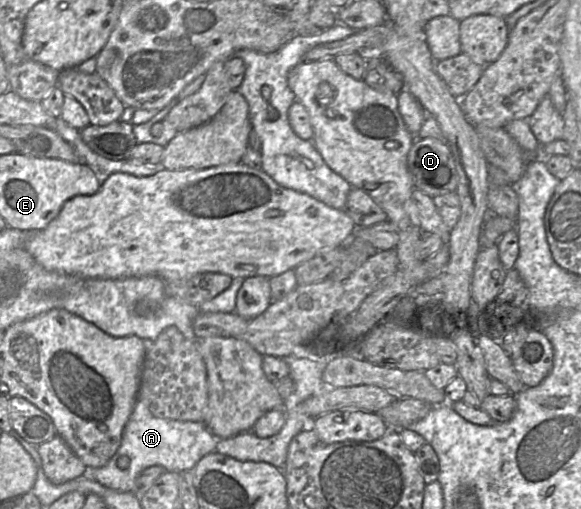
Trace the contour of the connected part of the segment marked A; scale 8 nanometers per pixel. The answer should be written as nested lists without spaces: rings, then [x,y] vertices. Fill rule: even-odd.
[[[137,399],[124,428],[121,444],[109,461],[99,468],[87,468],[87,474],[113,490],[136,492],[135,480],[144,469],[159,465],[166,471],[193,471],[197,463],[214,452],[218,442],[204,422],[181,421],[154,416],[145,404]]]

